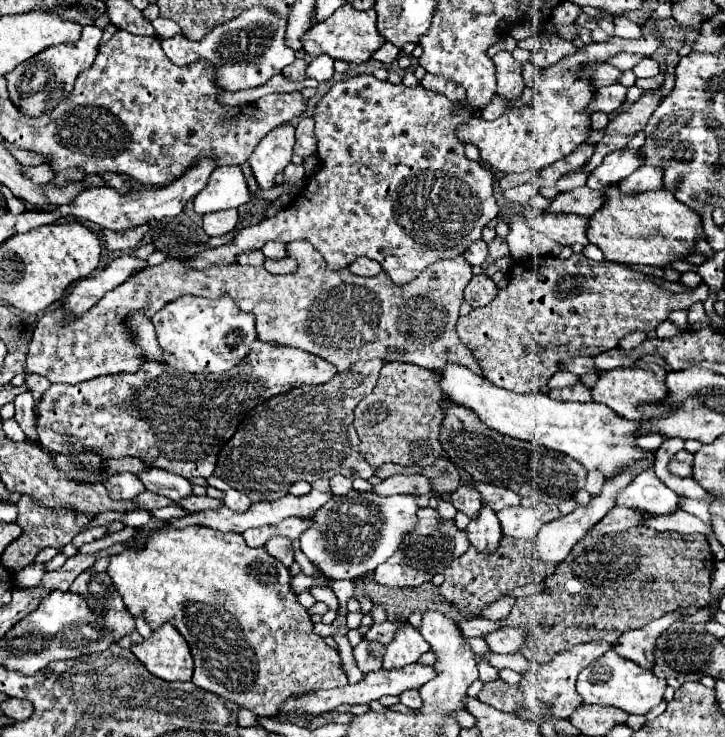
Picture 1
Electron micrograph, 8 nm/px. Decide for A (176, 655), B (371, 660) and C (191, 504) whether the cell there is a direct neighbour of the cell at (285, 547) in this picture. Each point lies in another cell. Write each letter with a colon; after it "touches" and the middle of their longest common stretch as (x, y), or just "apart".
A: apart
B: apart
C: apart

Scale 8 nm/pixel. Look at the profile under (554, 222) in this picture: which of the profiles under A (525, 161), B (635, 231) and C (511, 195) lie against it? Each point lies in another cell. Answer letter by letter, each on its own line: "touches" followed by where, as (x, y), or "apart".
A: apart
B: touches (586, 229)
C: apart

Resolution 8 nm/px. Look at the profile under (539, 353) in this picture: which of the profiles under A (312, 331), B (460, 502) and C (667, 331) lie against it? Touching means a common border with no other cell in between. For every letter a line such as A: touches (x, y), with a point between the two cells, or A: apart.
A: touches (466, 347)
B: apart
C: touches (659, 323)

